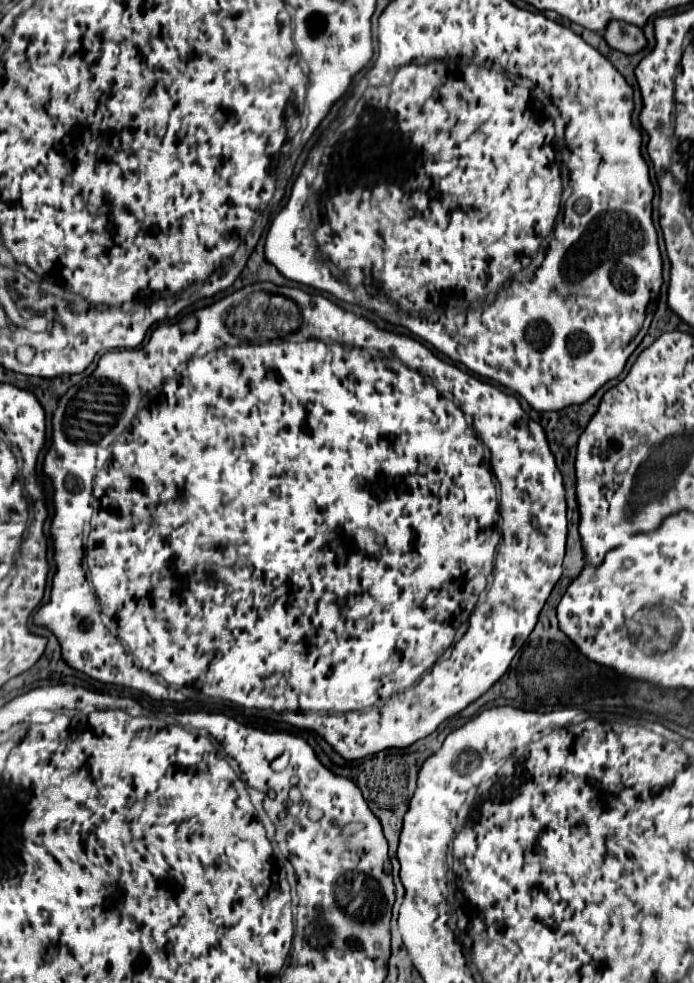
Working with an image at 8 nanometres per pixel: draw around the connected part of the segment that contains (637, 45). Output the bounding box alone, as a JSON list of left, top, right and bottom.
[605,21,647,55]

